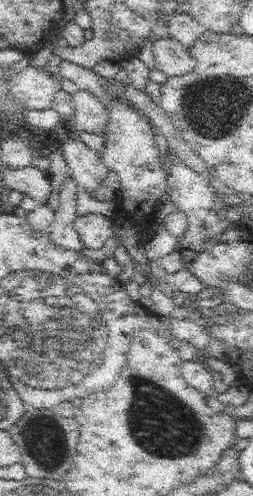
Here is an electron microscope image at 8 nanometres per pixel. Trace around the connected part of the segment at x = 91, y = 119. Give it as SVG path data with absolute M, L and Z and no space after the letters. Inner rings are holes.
M79 89L72 94L73 114L68 119L70 127L76 132L86 131L103 134L107 128L106 104L98 96Z

